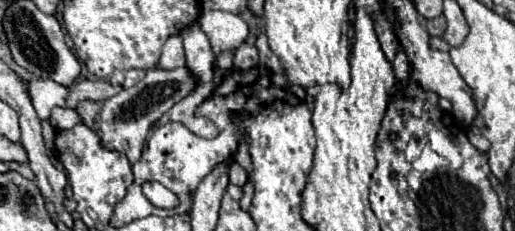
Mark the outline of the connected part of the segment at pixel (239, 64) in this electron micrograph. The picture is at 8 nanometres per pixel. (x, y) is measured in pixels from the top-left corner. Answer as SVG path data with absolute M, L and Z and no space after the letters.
M244 44L234 54L234 68L236 70L250 70L258 66L258 50L252 44Z

